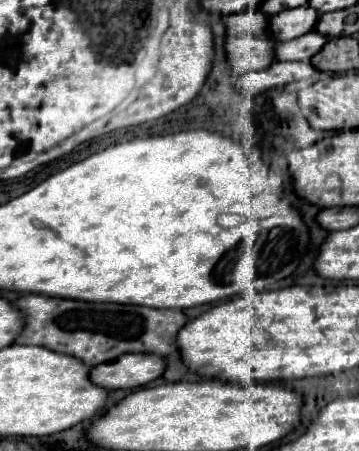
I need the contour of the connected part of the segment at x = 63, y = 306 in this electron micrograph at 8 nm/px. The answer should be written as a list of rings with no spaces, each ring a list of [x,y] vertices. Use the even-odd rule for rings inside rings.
[[[26,293],[16,301],[16,307],[26,313],[26,327],[16,343],[42,345],[52,351],[76,355],[88,365],[112,361],[124,353],[156,353],[168,357],[176,351],[176,335],[190,321],[180,309],[152,309],[140,305],[118,303],[88,303],[60,299],[48,295]]]

